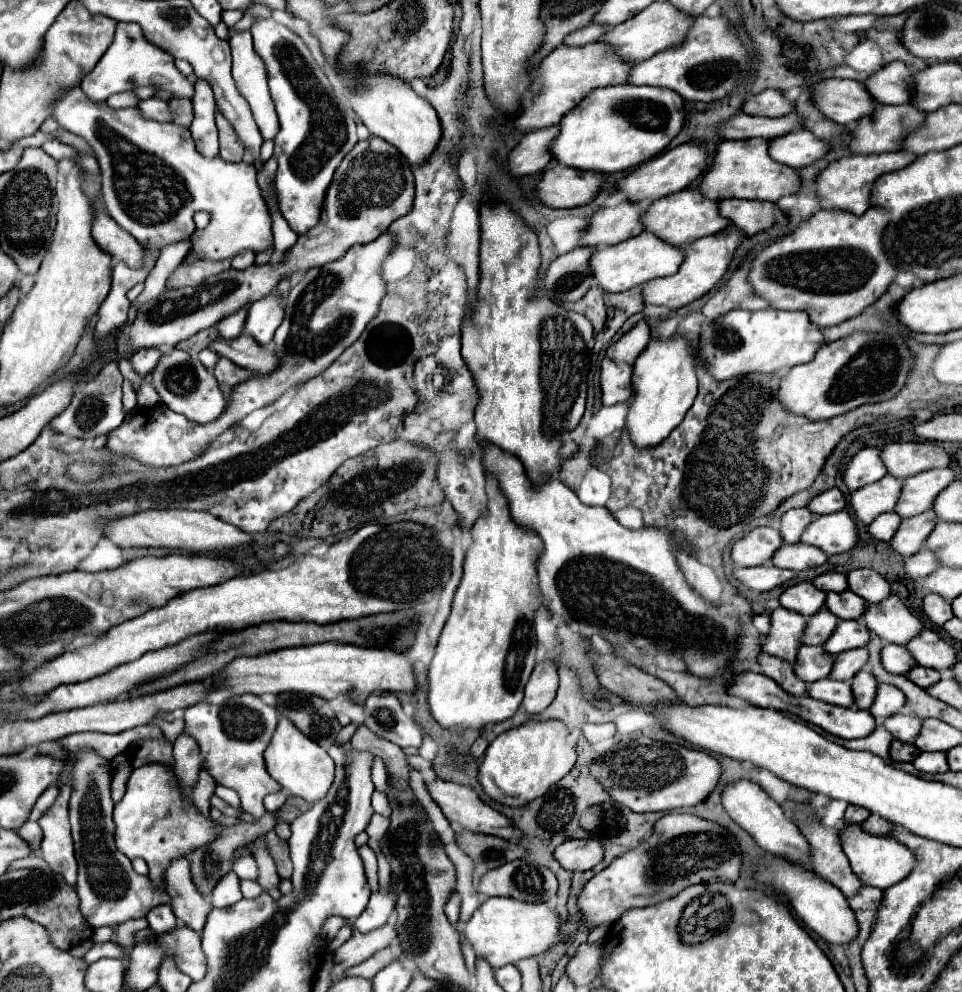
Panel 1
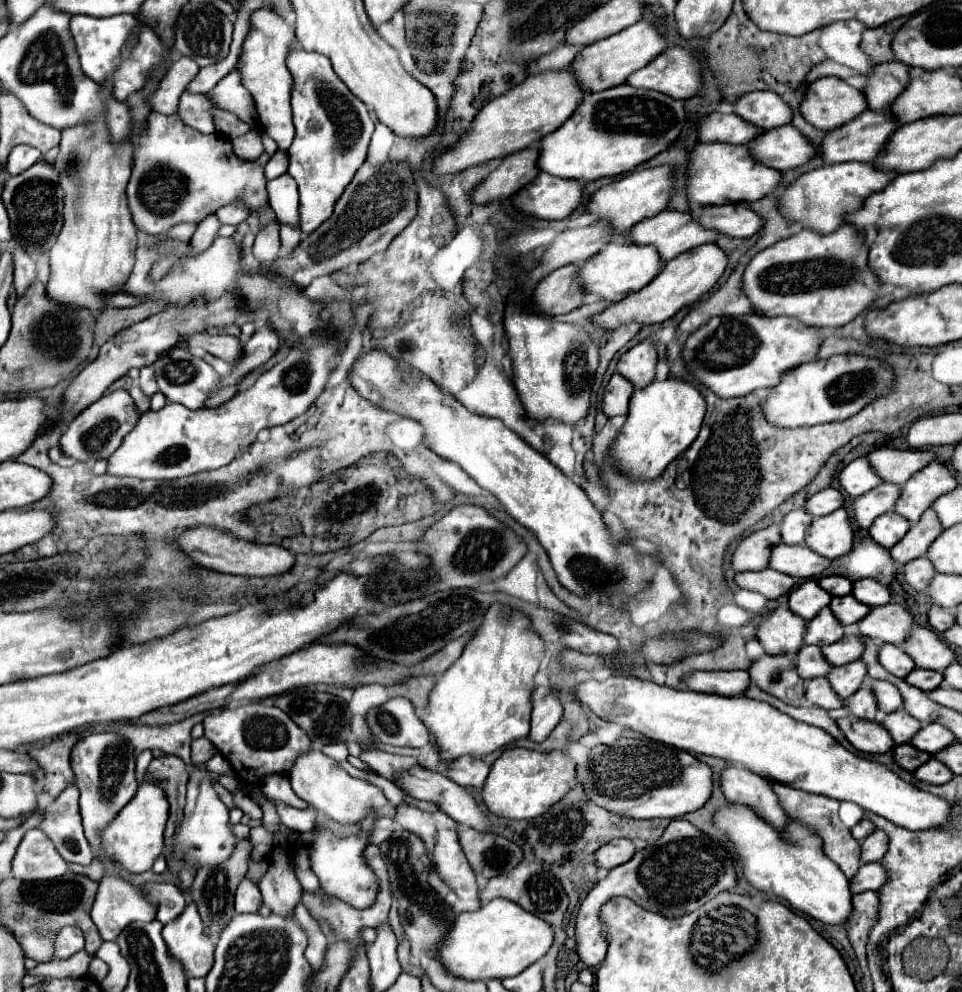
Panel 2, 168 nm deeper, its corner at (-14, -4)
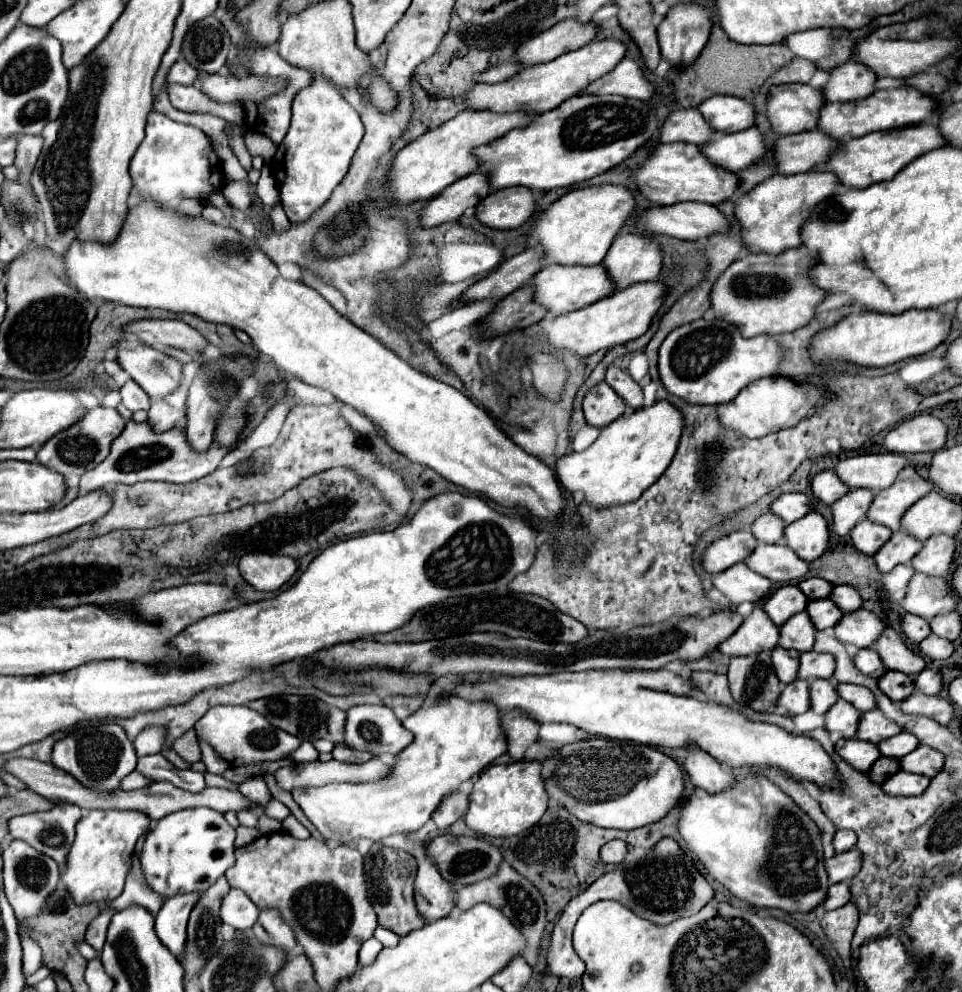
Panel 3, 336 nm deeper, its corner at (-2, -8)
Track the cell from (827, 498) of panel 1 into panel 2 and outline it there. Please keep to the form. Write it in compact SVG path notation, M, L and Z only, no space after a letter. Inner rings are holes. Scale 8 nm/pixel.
M825 488L821 492L817 492L815 496L811 496L807 502L805 502L805 510L811 514L811 516L827 516L839 508L843 508L843 494L835 488Z

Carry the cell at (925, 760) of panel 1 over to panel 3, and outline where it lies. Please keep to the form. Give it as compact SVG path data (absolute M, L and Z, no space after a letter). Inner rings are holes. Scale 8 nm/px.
M899 770L895 776L887 778L881 788L889 796L917 796L917 794L925 792L925 788L929 786L929 782L931 780L927 776Z

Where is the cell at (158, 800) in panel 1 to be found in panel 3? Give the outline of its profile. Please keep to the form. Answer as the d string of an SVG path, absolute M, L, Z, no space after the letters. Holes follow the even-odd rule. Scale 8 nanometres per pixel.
M91 810L77 822L77 836L61 876L75 904L115 900L123 892L137 838L149 830L149 818L133 810Z

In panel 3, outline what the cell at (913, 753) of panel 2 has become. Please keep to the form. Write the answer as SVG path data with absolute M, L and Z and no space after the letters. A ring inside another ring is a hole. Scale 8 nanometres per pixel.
M881 756L873 766L871 770L867 772L869 774L869 780L873 780L875 784L883 784L889 776L893 776L895 772L899 772L899 760L893 760L893 758L885 758Z

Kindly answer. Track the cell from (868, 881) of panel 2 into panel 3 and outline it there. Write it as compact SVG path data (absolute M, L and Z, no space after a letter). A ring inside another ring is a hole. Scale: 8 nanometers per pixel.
M847 882L831 884L829 890L827 890L827 896L825 896L825 902L823 902L823 910L835 910L835 908L847 904L851 900L849 896L851 896L851 892L849 892Z

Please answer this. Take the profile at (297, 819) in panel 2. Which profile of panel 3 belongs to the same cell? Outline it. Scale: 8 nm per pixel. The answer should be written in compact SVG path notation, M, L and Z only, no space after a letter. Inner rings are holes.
M263 776L247 778L243 784L239 784L239 792L241 792L243 796L247 796L249 800L257 802L259 806L265 806L265 804L271 800L271 796L269 796L269 788L267 788Z

